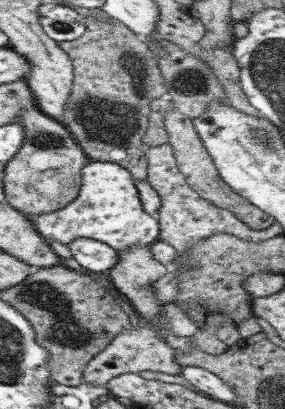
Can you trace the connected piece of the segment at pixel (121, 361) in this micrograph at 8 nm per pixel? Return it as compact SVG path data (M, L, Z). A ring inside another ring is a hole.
M142 323L142 327L121 332L112 342L99 352L85 366L82 380L92 386L105 385L111 378L124 373L139 373L140 371L158 371L178 375L181 365L175 361L175 349L167 344L159 329Z

